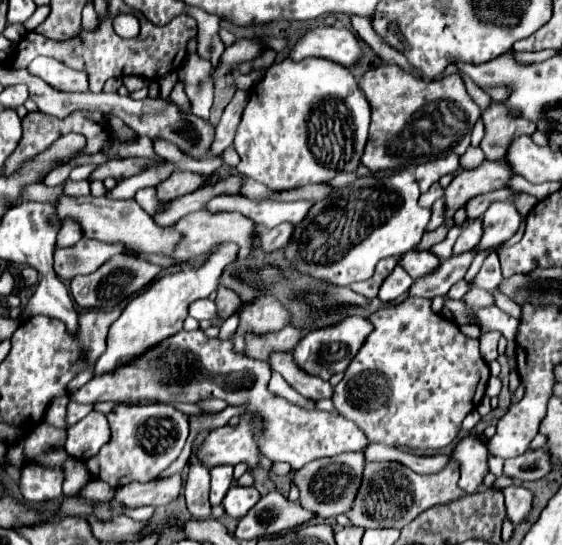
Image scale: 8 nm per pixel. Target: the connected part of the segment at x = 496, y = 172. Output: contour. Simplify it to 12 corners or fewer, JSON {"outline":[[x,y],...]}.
{"outline":[[508,160],[460,172],[444,190],[446,218],[470,198],[506,188]]}

